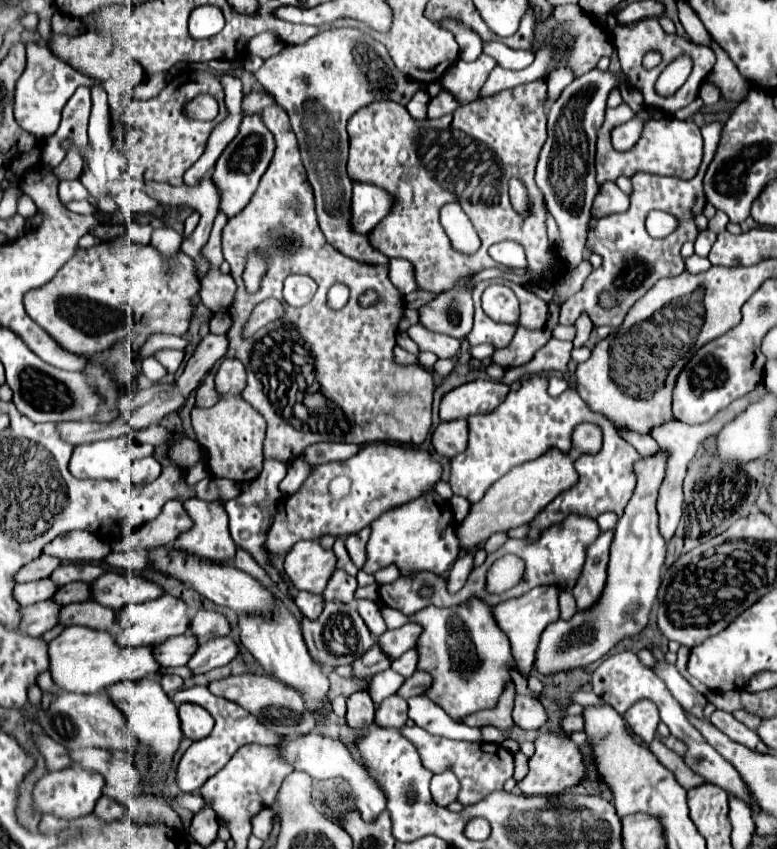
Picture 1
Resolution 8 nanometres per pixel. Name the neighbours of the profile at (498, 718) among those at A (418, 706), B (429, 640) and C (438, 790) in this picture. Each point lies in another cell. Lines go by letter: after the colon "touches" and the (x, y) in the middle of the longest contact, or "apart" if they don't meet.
A: touches (470, 725)
B: touches (487, 708)
C: apart

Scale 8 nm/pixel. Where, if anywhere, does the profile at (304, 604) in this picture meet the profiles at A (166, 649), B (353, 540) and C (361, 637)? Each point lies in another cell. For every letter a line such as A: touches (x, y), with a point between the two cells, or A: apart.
A: apart
B: apart
C: touches (317, 616)

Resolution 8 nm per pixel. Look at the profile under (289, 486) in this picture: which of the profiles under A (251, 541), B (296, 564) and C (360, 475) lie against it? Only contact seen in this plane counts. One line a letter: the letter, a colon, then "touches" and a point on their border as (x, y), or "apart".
A: touches (281, 481)
B: apart
C: touches (301, 486)

